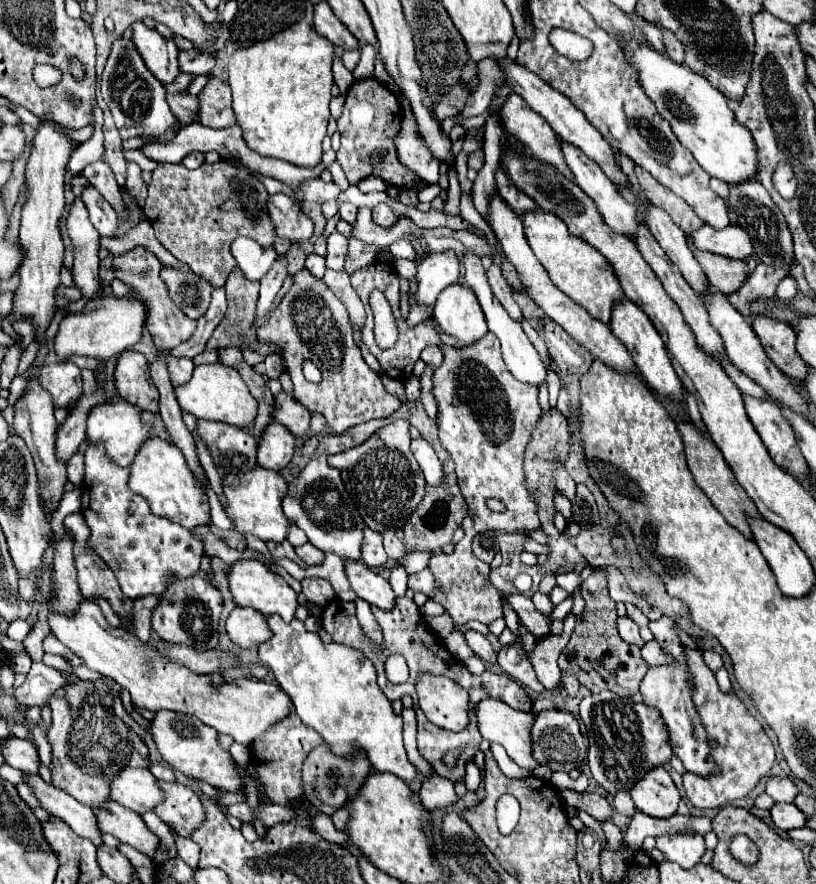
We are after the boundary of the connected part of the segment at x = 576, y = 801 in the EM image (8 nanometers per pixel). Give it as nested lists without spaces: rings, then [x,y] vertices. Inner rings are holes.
[[[559,790],[559,798],[565,806],[573,806],[591,814],[595,820],[611,818],[611,806],[601,794],[595,792],[575,792],[575,790]]]

